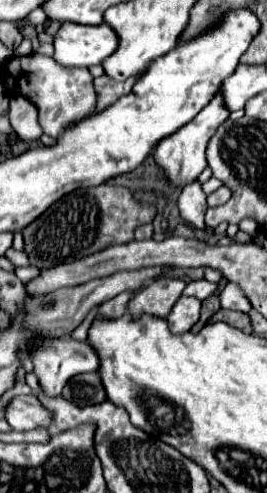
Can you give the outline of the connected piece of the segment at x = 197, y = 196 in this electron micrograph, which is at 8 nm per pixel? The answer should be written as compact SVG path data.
M193 182L185 186L185 190L179 194L179 200L177 200L181 218L199 230L205 230L205 220L203 220L207 210L205 198L207 196L201 190L201 182Z

